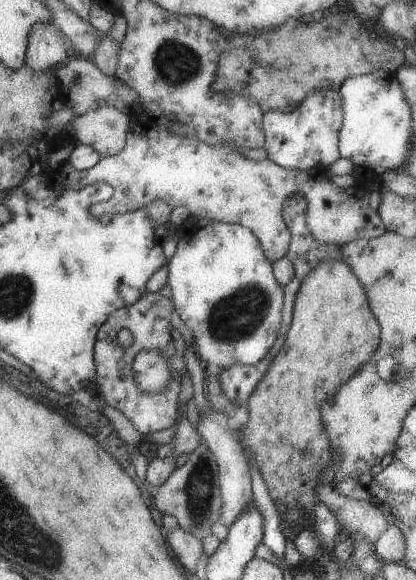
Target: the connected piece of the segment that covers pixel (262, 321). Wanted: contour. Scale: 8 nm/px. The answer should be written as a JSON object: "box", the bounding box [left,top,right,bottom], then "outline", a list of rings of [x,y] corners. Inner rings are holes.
{"box":[168,214,285,370],"outline":[[[190,214],[177,230],[179,244],[170,251],[168,284],[171,298],[181,320],[193,333],[194,346],[210,370],[224,370],[234,365],[255,365],[264,360],[280,336],[285,308],[285,285],[278,282],[273,262],[266,256],[253,230]]]}

